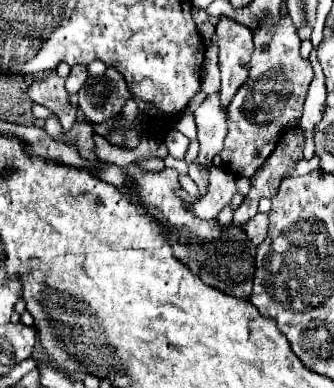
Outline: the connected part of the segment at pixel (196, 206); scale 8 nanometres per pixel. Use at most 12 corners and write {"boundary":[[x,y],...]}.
{"boundary":[[208,170],[208,192],[192,202],[194,216],[212,220],[237,193],[236,175]]}

